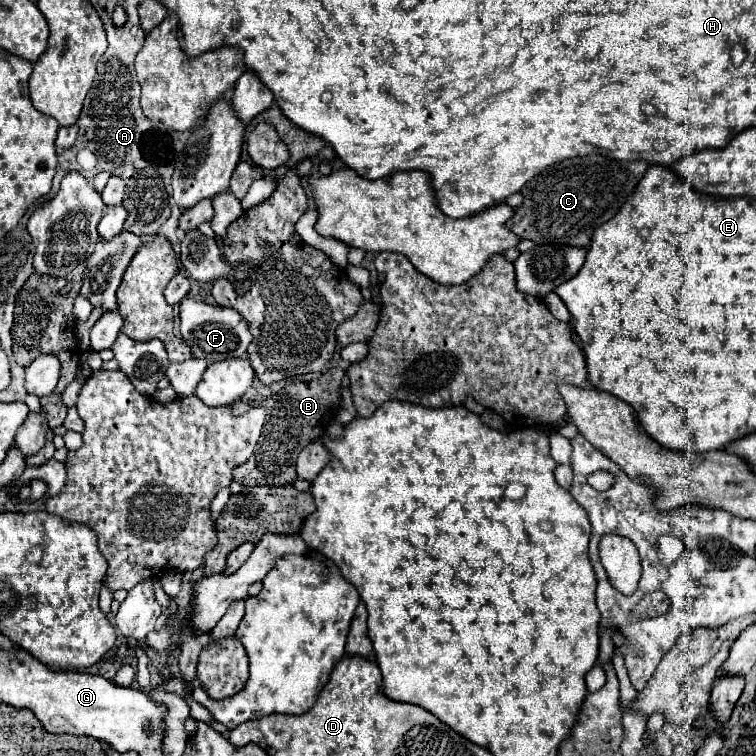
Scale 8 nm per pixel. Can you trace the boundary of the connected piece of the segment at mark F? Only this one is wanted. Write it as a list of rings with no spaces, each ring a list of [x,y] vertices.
[[[185,298],[181,302],[181,336],[193,350],[193,356],[205,358],[207,362],[227,360],[227,358],[243,358],[247,346],[251,344],[253,336],[249,332],[247,320],[233,308],[211,306],[203,300]]]

